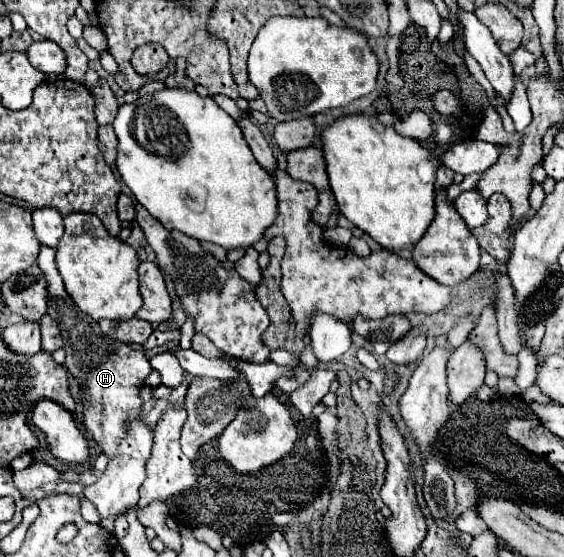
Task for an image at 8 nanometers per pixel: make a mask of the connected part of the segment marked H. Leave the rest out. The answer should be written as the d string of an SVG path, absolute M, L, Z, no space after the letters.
M41 246L37 266L45 274L45 280L49 282L49 302L47 302L47 314L55 318L59 324L67 360L65 366L69 366L71 376L85 392L85 428L93 436L93 440L101 446L103 452L111 456L111 462L103 476L83 490L83 496L91 500L101 516L117 516L123 514L127 506L135 506L139 500L139 488L145 480L145 464L151 454L153 444L153 432L137 422L137 414L141 410L141 382L151 372L151 366L141 350L131 350L127 344L113 340L111 336L103 334L99 330L99 324L89 318L87 314L81 314L77 310L75 302L65 292L65 286L61 282L57 264L55 264L55 250L49 246Z

